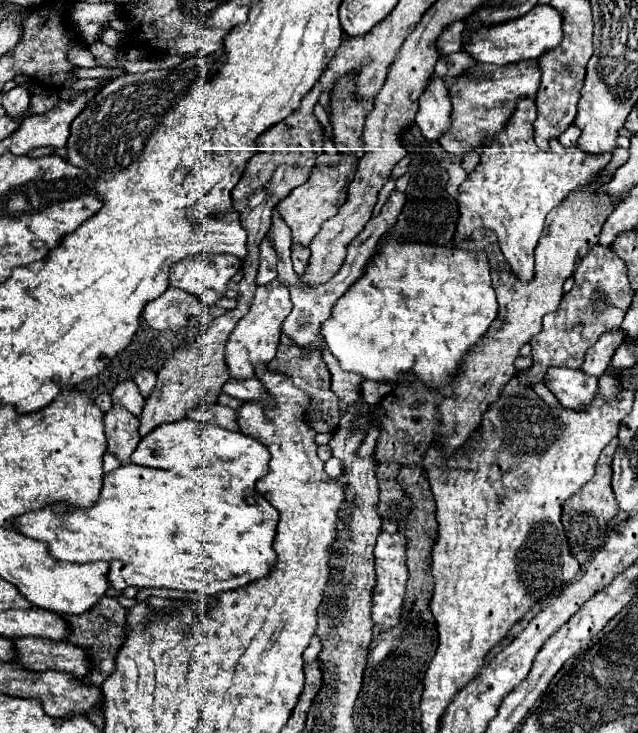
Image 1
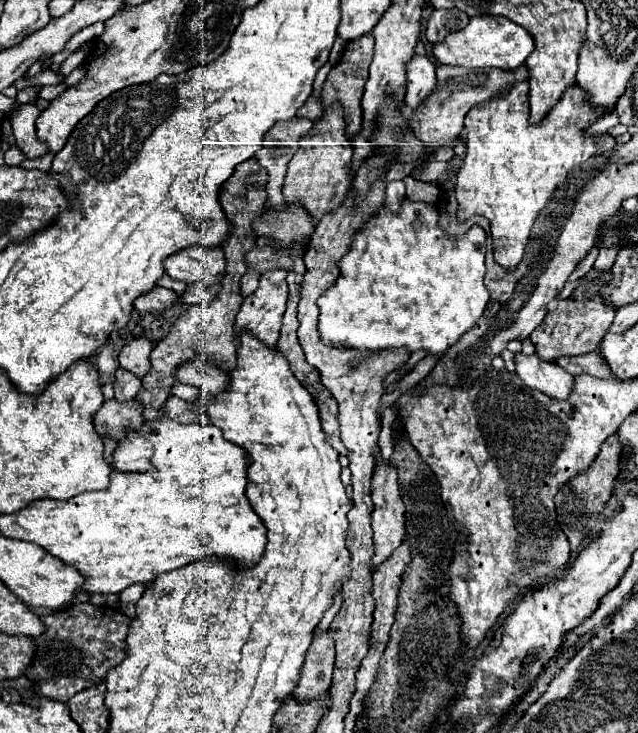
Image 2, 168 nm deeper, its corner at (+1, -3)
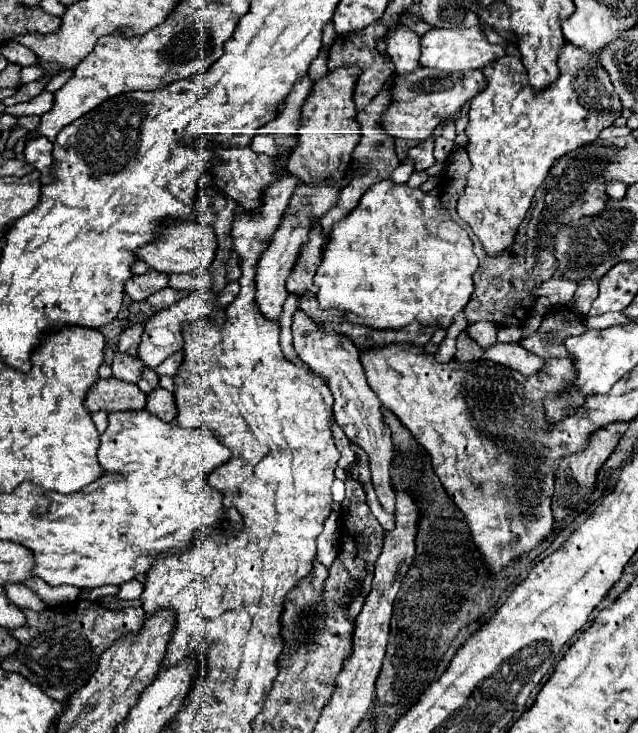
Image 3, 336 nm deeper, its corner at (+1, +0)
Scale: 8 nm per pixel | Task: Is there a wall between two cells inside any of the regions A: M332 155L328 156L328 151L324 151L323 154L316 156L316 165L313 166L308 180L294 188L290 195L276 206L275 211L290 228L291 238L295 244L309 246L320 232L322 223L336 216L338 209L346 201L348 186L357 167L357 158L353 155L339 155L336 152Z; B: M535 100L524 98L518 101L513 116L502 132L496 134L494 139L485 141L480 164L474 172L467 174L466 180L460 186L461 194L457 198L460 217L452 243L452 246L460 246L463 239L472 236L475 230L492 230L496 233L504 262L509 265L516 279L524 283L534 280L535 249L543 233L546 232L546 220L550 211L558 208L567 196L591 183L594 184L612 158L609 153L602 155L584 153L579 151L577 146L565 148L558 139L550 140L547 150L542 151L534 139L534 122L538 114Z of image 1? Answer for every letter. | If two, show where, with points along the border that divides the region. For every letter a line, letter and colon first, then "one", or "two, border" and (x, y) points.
A: one
B: one

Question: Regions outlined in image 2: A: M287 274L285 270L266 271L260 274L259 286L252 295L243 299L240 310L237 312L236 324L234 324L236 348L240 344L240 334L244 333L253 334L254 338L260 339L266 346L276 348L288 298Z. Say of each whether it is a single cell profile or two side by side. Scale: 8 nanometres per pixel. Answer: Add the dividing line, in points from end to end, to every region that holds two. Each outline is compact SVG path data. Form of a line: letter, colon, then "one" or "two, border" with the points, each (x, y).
A: one

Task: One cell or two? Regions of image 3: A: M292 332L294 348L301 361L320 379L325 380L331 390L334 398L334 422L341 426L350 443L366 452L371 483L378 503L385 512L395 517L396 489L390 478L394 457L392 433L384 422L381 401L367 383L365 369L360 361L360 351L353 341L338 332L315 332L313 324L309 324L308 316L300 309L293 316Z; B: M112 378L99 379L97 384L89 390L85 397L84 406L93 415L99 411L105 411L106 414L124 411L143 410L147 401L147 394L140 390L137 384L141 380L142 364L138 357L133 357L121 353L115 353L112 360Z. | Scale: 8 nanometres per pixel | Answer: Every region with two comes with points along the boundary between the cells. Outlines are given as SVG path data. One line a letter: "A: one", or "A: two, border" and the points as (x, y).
A: one
B: two, border (112, 377), (124, 381), (136, 384)

